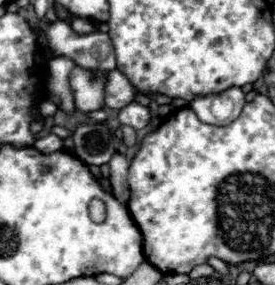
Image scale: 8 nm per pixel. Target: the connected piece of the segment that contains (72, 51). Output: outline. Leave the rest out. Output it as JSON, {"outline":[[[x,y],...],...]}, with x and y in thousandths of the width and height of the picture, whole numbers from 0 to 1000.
{"outline":[[[196,74],[175,81],[167,130],[196,193],[240,193],[291,235],[342,235],[364,249],[422,242],[422,193],[393,116],[269,123],[240,74]]]}

